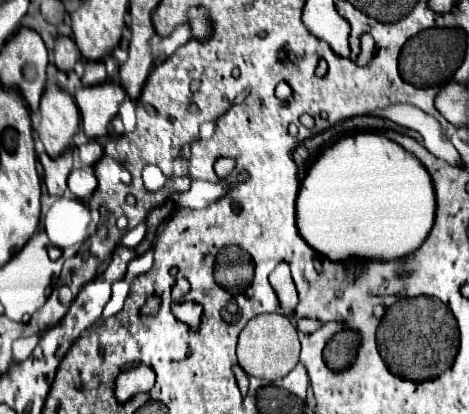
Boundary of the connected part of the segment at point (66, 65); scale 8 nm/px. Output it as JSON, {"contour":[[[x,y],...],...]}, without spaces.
{"contour":[[[58,36],[56,44],[54,44],[54,64],[60,70],[70,72],[78,58],[80,58],[80,52],[78,52],[74,40],[68,36]]]}

